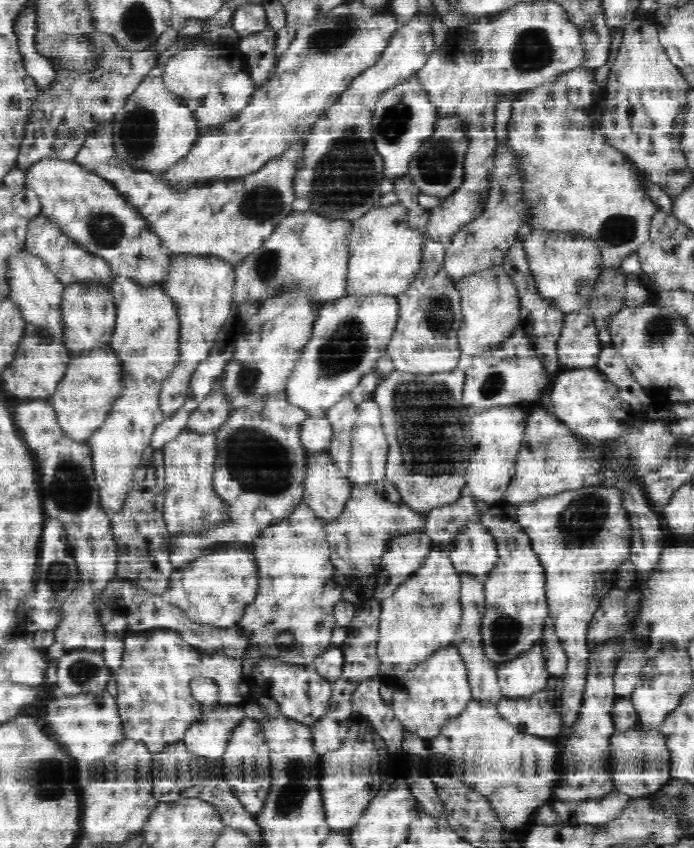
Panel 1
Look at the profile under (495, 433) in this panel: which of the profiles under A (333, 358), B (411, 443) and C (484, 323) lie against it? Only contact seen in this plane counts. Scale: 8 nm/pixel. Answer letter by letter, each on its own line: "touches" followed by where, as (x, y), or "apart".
A: apart
B: touches (468, 454)
C: apart

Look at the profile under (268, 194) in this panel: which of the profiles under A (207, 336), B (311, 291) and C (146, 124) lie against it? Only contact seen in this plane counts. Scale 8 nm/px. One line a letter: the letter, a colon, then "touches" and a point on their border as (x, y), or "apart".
A: touches (206, 256)
B: touches (264, 241)
C: touches (113, 144)

